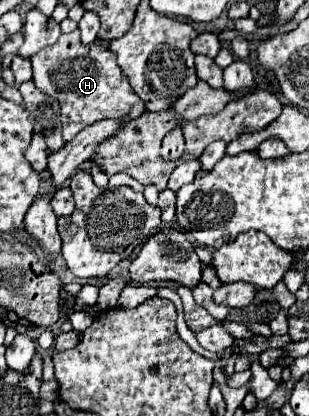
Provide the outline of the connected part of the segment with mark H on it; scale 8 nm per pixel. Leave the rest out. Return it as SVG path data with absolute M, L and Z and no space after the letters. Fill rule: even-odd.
M75 30L69 34L61 34L57 44L39 50L31 58L35 86L43 94L53 96L61 106L65 140L73 140L75 134L79 134L85 126L91 126L99 120L107 118L135 120L145 112L141 98L133 94L133 88L121 74L121 68L115 62L115 54L111 50L105 50L109 54L109 58L105 60L103 50L97 52L93 48L95 48L93 44L83 46L79 40L79 30ZM91 52L95 52L95 56Z

